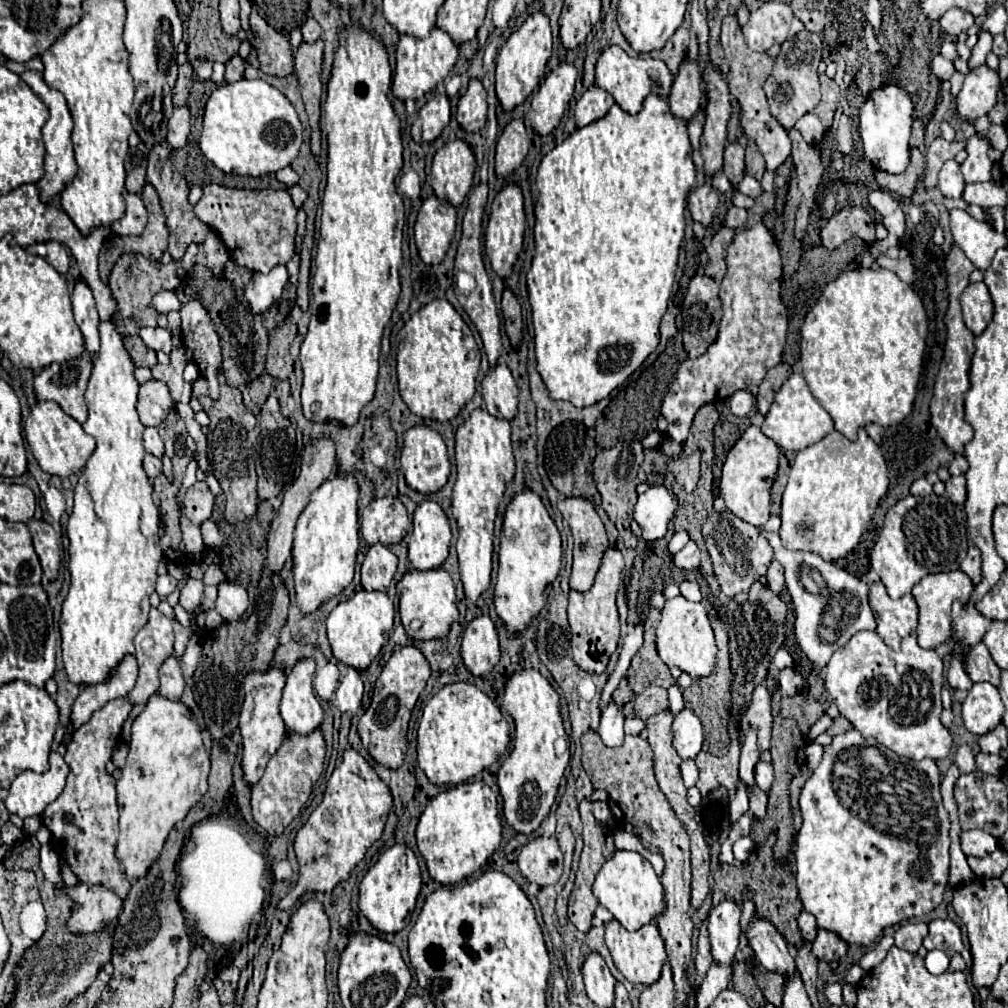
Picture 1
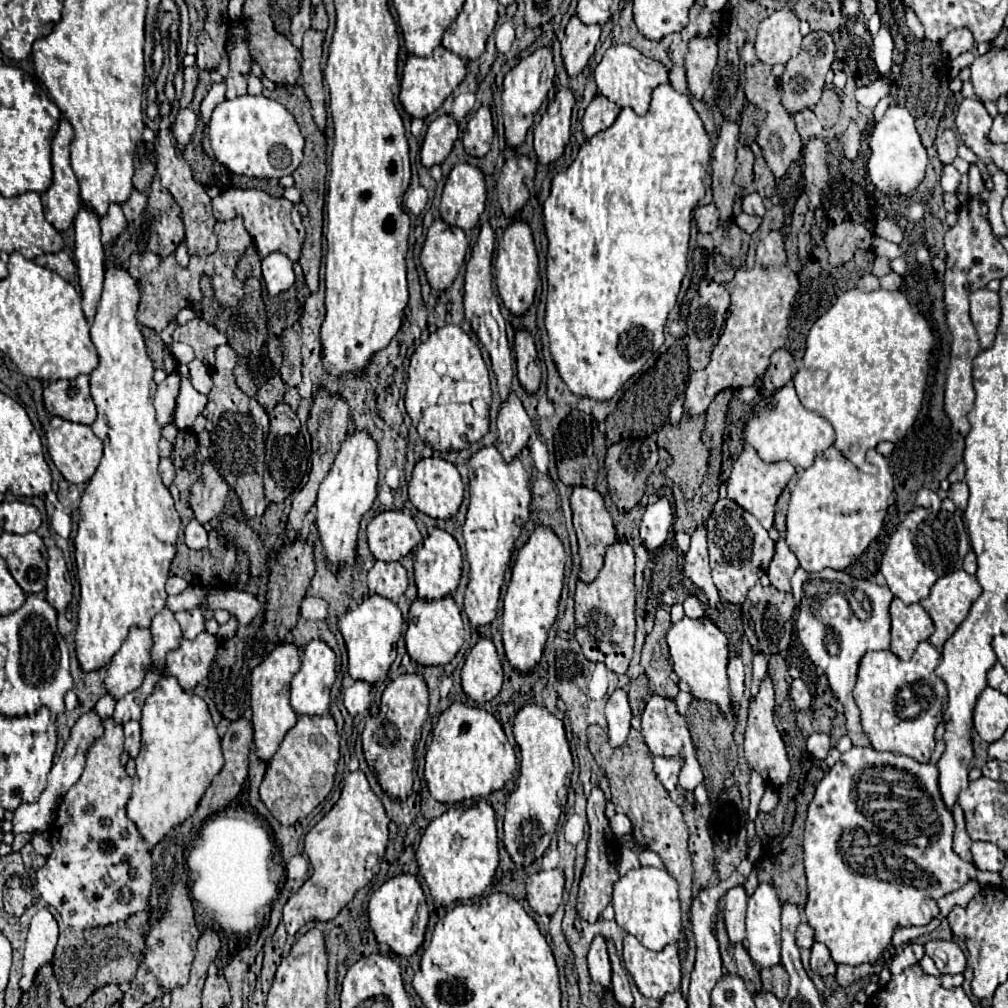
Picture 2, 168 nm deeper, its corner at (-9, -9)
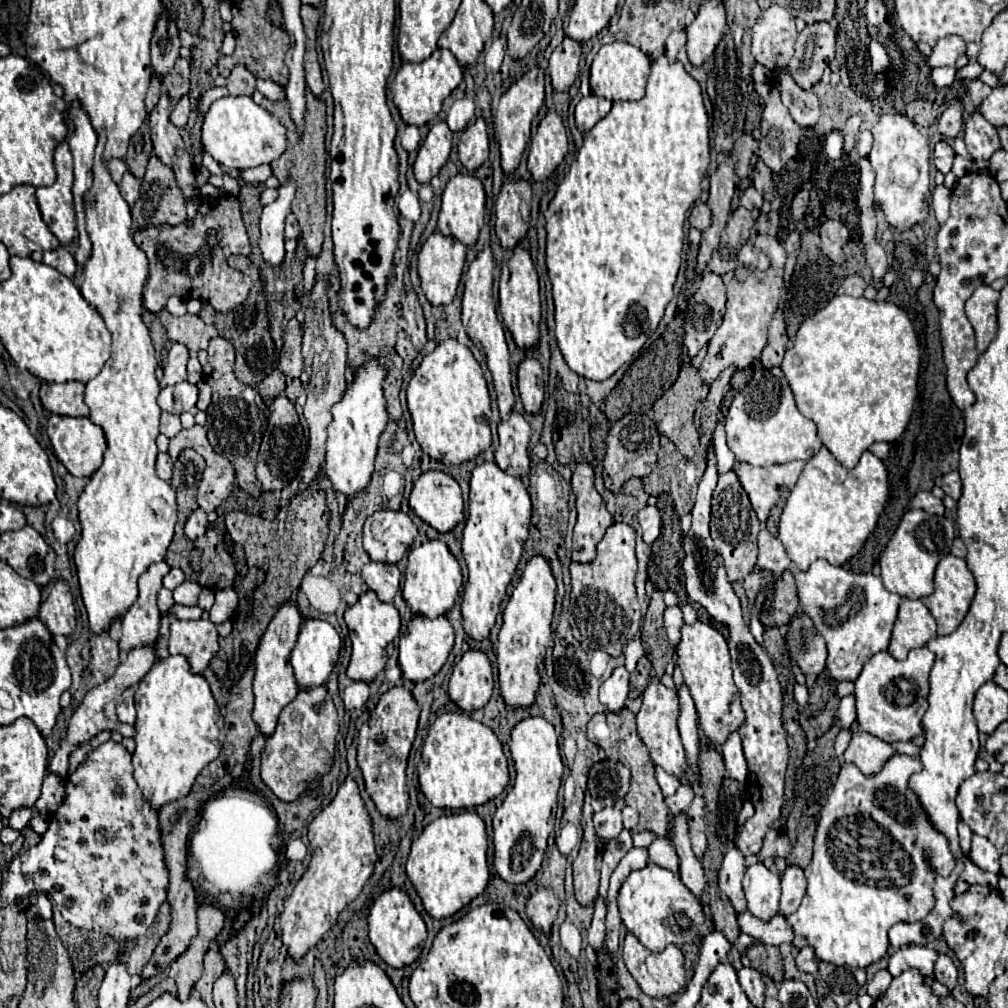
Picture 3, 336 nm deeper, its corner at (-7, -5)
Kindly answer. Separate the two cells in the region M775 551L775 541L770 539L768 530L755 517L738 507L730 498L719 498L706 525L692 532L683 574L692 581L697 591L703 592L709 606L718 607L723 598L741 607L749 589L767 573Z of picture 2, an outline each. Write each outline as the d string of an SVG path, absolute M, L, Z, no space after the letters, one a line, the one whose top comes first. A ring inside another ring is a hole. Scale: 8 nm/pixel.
M730 498L717 499L705 525L709 548L711 576L718 592L726 601L741 607L749 589L767 573L775 555L775 541L755 517L738 507Z
M705 526L697 527L692 532L690 547L685 554L683 574L692 581L697 591L703 592L709 606L718 607L721 595L711 576Z

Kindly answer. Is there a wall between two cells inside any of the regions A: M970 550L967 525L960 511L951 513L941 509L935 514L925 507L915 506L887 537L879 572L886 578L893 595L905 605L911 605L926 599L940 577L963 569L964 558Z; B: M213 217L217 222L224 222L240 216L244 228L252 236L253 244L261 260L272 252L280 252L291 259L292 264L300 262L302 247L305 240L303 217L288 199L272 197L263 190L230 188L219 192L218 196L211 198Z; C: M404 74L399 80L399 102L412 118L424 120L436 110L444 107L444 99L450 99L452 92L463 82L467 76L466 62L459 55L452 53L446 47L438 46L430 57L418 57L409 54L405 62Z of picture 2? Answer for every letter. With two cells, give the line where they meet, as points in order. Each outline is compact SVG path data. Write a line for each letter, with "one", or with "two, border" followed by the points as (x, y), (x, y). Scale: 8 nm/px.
A: one
B: one
C: one

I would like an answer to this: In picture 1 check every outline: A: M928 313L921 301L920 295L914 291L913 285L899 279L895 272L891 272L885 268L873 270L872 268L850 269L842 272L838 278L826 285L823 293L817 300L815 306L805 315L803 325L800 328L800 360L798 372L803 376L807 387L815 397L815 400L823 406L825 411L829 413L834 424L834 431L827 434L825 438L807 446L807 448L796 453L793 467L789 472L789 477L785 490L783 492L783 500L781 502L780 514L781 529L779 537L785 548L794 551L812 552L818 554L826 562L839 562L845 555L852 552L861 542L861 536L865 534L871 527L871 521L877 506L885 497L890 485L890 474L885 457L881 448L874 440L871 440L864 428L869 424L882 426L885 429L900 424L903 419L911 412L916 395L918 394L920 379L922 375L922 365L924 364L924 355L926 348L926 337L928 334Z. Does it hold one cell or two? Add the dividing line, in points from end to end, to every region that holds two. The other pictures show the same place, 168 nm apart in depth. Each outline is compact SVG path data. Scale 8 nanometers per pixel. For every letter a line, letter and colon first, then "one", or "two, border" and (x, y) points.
A: two, border (863, 429), (860, 428), (857, 431), (852, 441), (838, 431), (834, 431)

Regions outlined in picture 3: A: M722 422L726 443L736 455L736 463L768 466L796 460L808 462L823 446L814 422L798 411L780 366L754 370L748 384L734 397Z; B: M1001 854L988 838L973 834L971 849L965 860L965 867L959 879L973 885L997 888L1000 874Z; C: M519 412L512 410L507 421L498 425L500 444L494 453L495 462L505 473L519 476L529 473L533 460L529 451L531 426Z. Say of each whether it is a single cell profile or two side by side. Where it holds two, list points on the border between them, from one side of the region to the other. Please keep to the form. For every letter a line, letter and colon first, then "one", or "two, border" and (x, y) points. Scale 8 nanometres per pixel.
A: one
B: two, border (967, 858), (980, 868), (998, 874)
C: one

